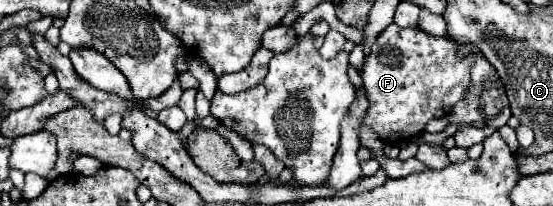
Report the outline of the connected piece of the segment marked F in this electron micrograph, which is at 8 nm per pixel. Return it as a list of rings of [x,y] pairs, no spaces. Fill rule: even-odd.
[[[389,24],[371,46],[371,52],[363,66],[363,86],[367,90],[369,108],[365,114],[365,124],[373,128],[383,142],[399,142],[423,132],[431,118],[445,118],[453,106],[465,98],[471,84],[471,66],[475,64],[475,54],[459,56],[459,42],[445,36],[433,36],[419,28],[401,28]]]

